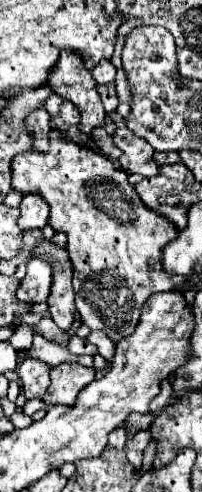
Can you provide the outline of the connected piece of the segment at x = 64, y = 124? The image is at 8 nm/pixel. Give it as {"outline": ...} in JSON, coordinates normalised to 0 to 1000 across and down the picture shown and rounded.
{"outline":[[[262,197],[243,217],[233,217],[233,205],[213,209],[213,217],[243,226],[243,238],[252,238],[252,258],[272,262],[312,262],[342,270],[342,283],[351,287],[381,287],[391,291],[391,278],[421,278],[391,262],[391,246],[401,246],[401,234],[391,226],[371,222],[371,213],[312,197]]]}

